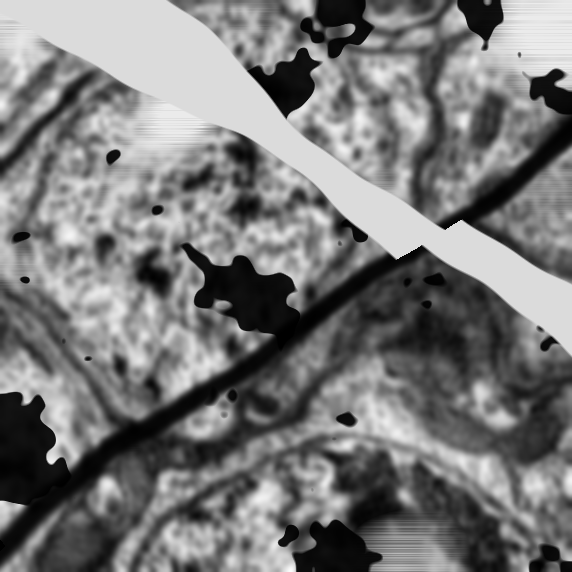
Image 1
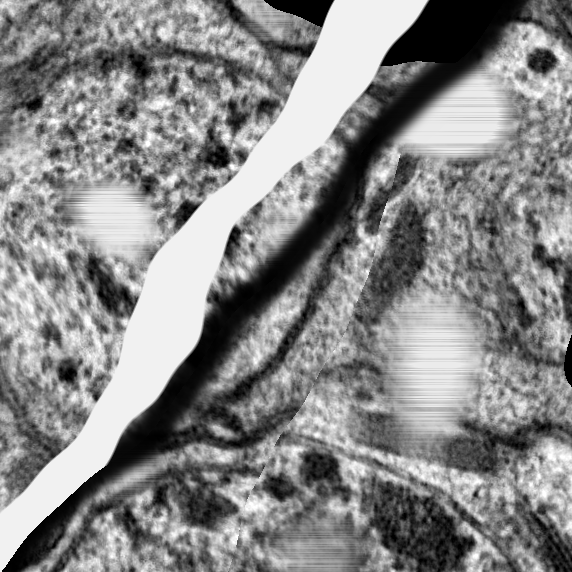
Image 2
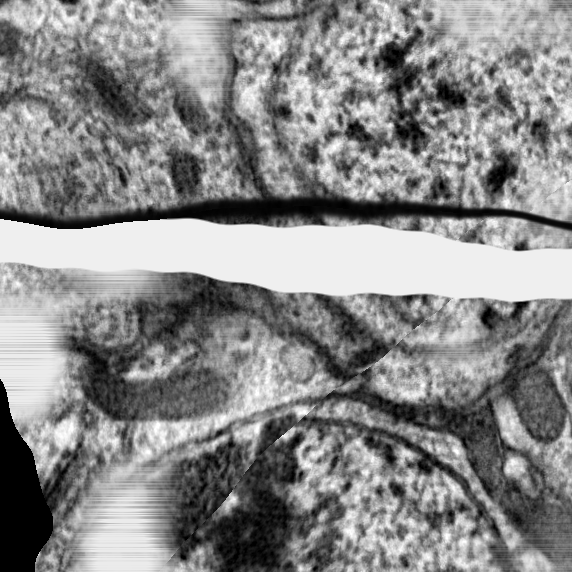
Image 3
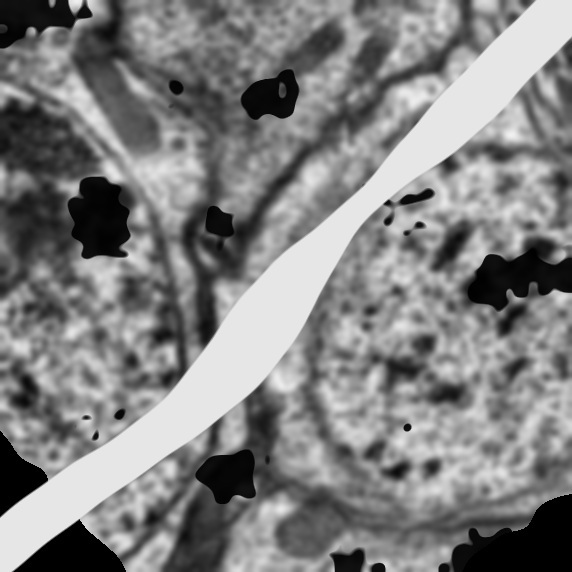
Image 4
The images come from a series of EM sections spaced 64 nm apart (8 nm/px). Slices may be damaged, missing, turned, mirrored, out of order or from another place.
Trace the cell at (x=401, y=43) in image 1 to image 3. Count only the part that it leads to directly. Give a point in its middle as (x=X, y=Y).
(x=228, y=9)

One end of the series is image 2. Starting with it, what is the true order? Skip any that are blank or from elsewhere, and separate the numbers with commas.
2, 4, 3, 1

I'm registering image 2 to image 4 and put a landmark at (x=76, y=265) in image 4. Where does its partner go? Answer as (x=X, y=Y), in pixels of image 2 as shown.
(x=268, y=524)

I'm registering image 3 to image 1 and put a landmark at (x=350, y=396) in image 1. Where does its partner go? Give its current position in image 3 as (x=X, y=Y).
(x=287, y=359)

